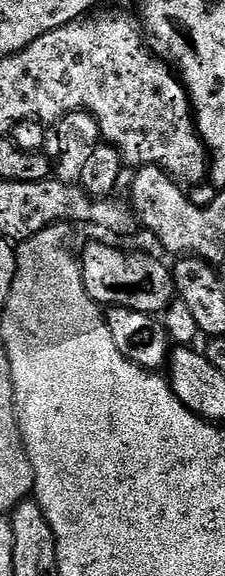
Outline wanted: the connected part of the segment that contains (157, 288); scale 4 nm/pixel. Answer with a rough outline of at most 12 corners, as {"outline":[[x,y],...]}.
{"outline":[[87,244],[79,270],[100,306],[162,314],[171,268],[147,252]]}

